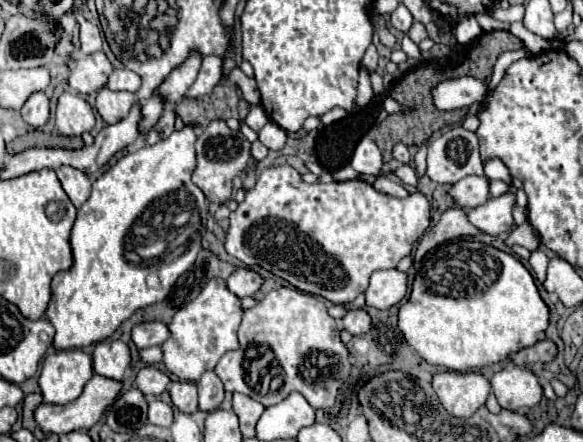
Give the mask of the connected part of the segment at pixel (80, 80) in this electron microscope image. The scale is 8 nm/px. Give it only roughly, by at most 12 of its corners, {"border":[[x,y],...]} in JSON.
{"border":[[103,51],[81,55],[69,87],[81,95],[107,85],[113,65]]}

